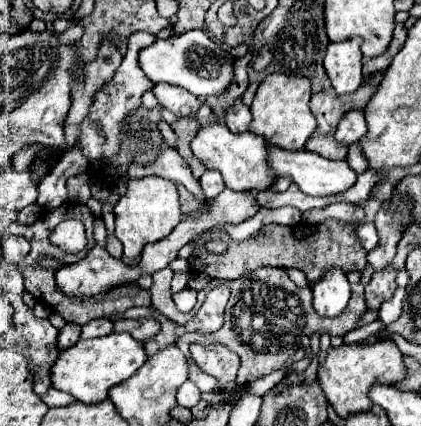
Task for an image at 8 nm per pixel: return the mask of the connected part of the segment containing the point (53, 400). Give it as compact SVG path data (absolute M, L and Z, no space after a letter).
M56 388L48 390L48 394L42 396L42 400L44 400L48 406L68 406L68 404L76 402L76 398L74 398L72 394L60 392L60 390L56 390Z

